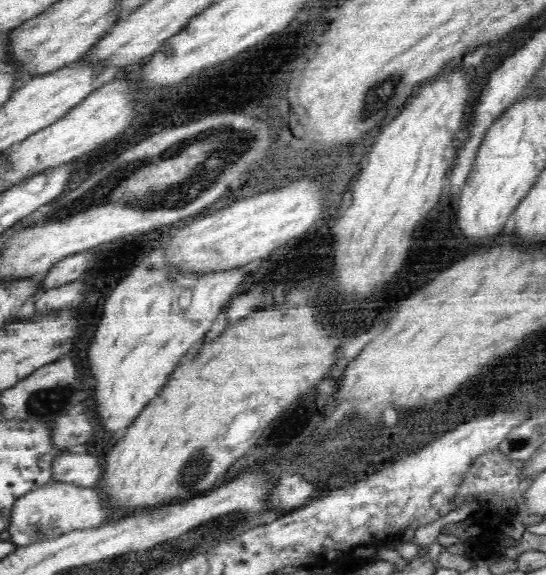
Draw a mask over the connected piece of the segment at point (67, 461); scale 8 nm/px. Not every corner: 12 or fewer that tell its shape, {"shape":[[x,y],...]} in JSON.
{"shape":[[91,454],[53,460],[57,482],[91,488],[102,478]]}

